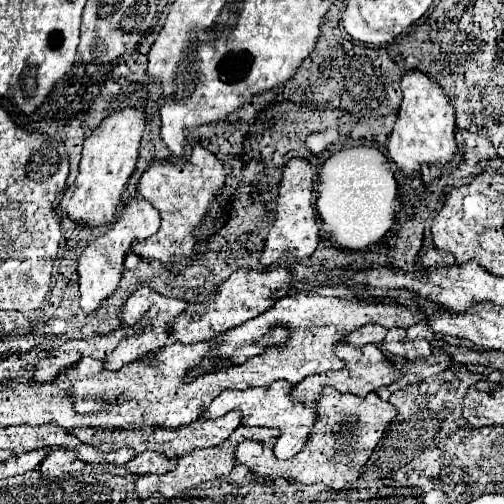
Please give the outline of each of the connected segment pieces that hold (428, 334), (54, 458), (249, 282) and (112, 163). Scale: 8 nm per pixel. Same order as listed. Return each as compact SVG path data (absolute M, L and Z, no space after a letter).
M422 320L422 322L418 322L418 324L408 328L408 340L414 340L416 336L424 336L426 340L430 340L430 344L436 344L436 340L432 338L432 330L428 330L428 322L426 320Z
M58 448L52 450L52 456L48 456L48 460L44 460L36 472L84 472L84 468L92 468L92 464L78 460L74 450Z
M238 268L228 276L226 282L222 284L222 292L218 292L218 296L212 302L188 304L188 308L168 324L168 334L182 344L196 344L202 340L210 340L272 308L272 292L276 292L276 288L284 284L296 284L294 276L286 268L270 268L268 272Z
M138 100L134 106L122 108L100 122L100 126L84 140L80 172L72 188L64 192L60 202L60 212L64 212L70 220L88 224L88 226L104 226L114 220L116 206L122 200L122 192L134 172L140 138L144 130L144 100Z

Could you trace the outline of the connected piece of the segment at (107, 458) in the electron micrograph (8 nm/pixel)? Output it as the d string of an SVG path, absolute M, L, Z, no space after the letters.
M123 447L116 452L110 452L110 454L104 454L104 462L112 462L112 464L124 464L128 460L132 460L136 456L134 450Z

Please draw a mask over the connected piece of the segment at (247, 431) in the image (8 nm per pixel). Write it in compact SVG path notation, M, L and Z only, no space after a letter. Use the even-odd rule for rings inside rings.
M240 426L236 428L236 432L232 432L232 436L216 448L202 448L202 450L194 450L190 454L184 454L182 458L178 458L178 466L166 474L146 474L146 476L138 476L136 480L136 494L140 498L150 496L152 492L160 492L166 498L172 498L176 494L180 494L182 490L188 490L194 486L212 480L212 478L220 478L232 472L232 468L236 466L236 446L244 440L268 440L268 438L278 438L280 432L276 432L274 428L250 428L250 426Z

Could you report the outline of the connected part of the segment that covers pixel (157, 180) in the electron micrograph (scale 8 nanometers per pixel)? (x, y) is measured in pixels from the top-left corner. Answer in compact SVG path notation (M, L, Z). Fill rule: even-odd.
M192 144L192 154L182 166L166 160L152 162L140 176L138 192L154 208L160 210L162 226L154 236L146 240L136 240L132 244L134 254L138 254L142 260L160 260L160 262L172 262L174 256L176 258L190 256L194 252L192 230L202 220L202 216L208 210L208 202L216 198L222 186L224 186L224 166L212 152L208 152L200 144Z

